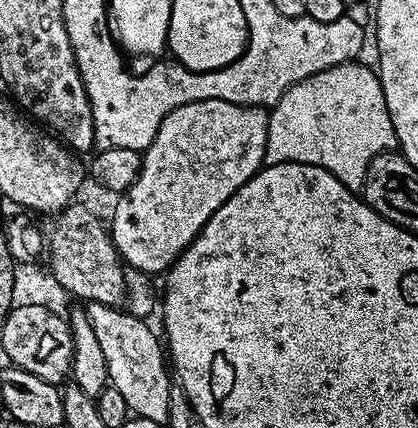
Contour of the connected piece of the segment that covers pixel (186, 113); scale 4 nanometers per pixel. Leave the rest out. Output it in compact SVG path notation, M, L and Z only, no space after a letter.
M195 100L167 112L155 140L141 154L141 171L137 179L116 199L111 233L113 243L126 267L141 270L150 276L161 276L173 261L195 240L195 236L211 220L211 216L251 176L266 165L265 149L269 131L269 110L263 106L231 104L231 100Z

